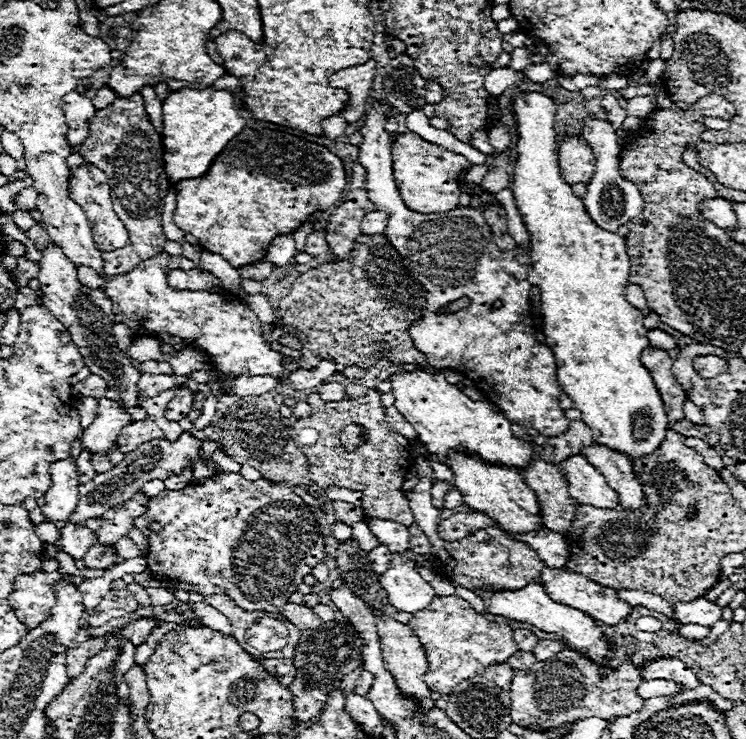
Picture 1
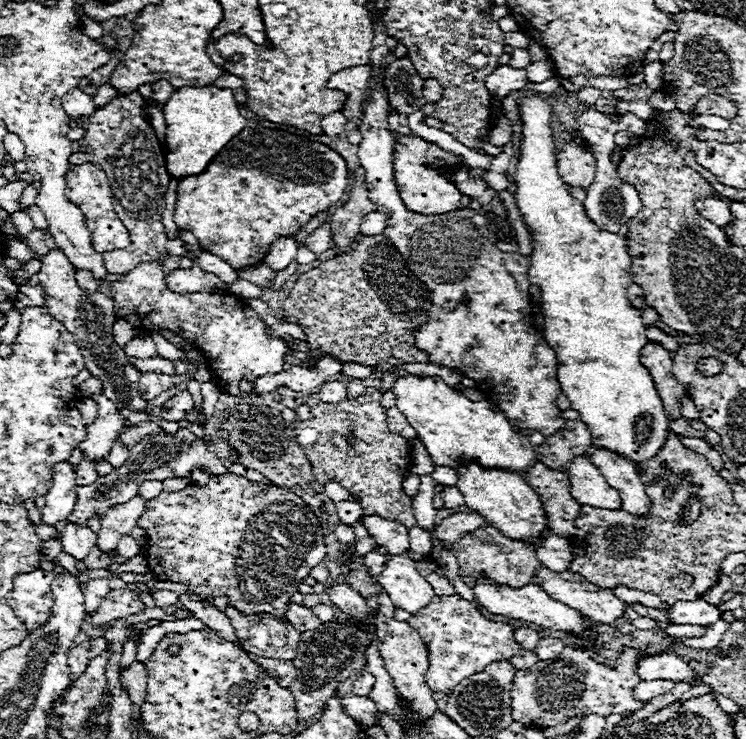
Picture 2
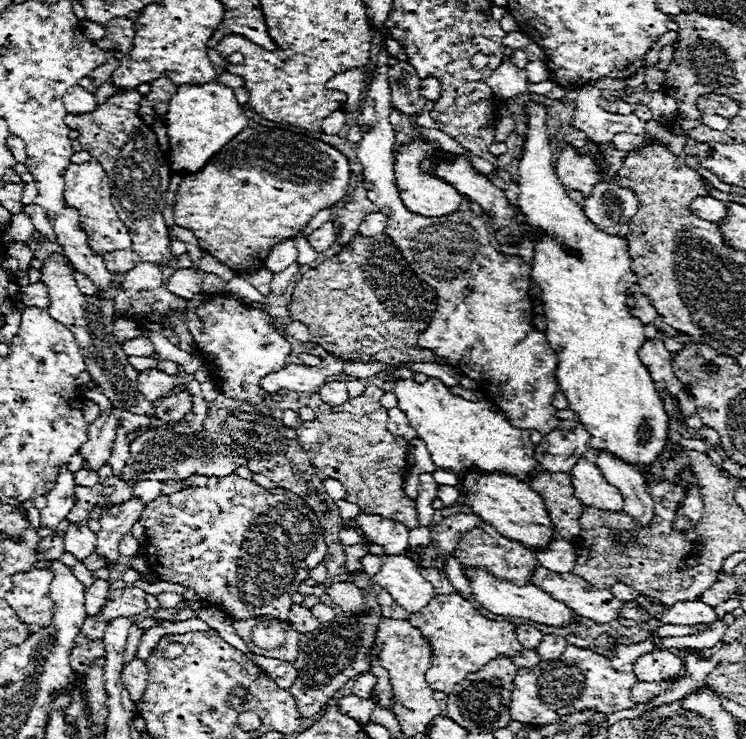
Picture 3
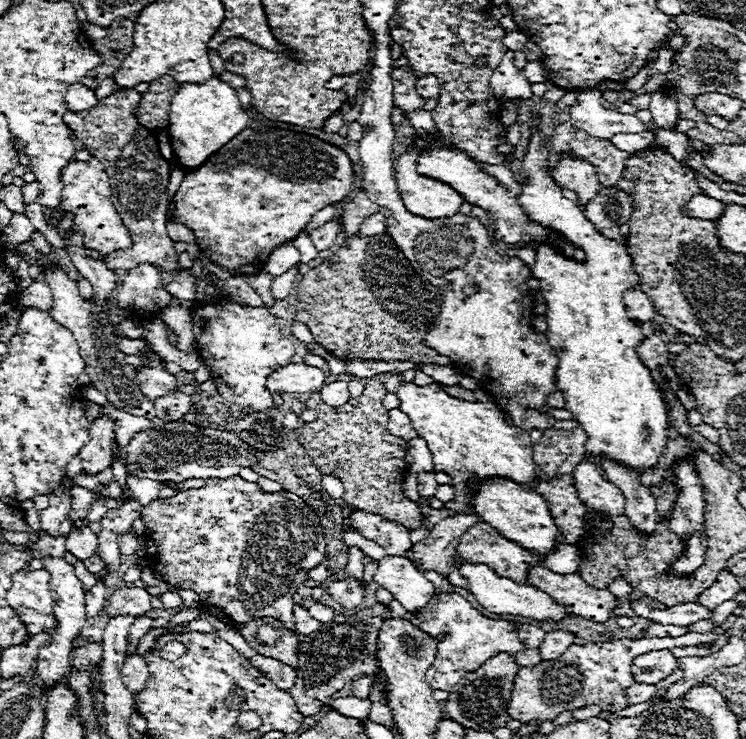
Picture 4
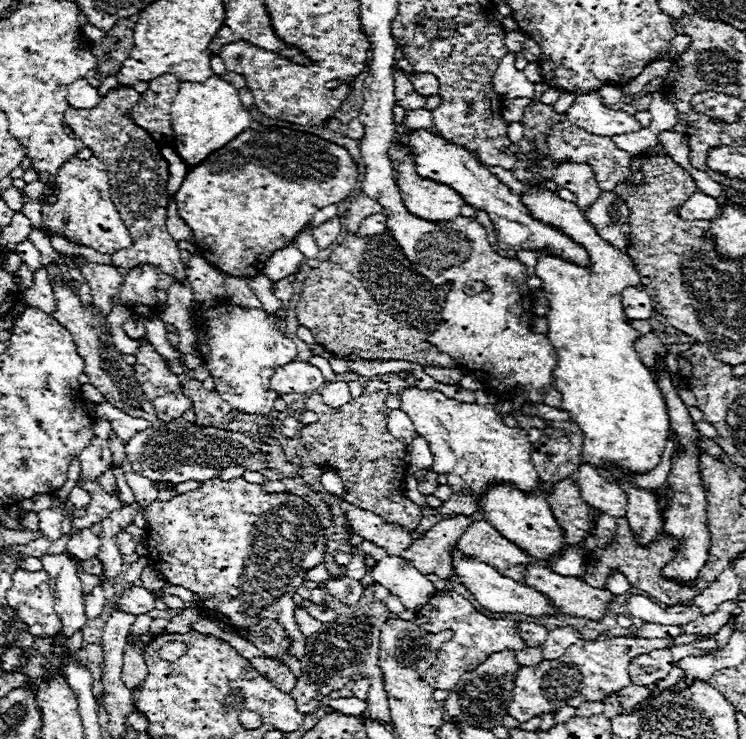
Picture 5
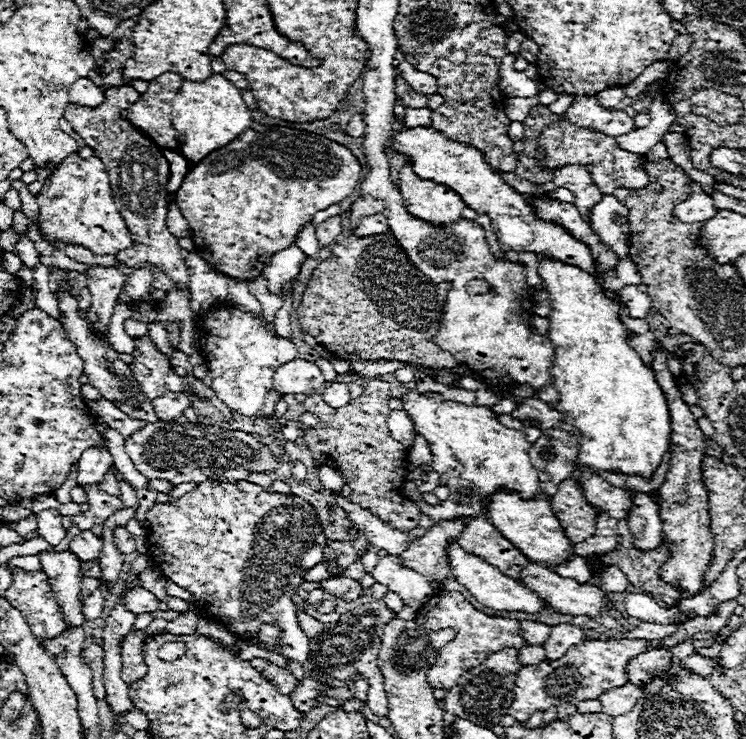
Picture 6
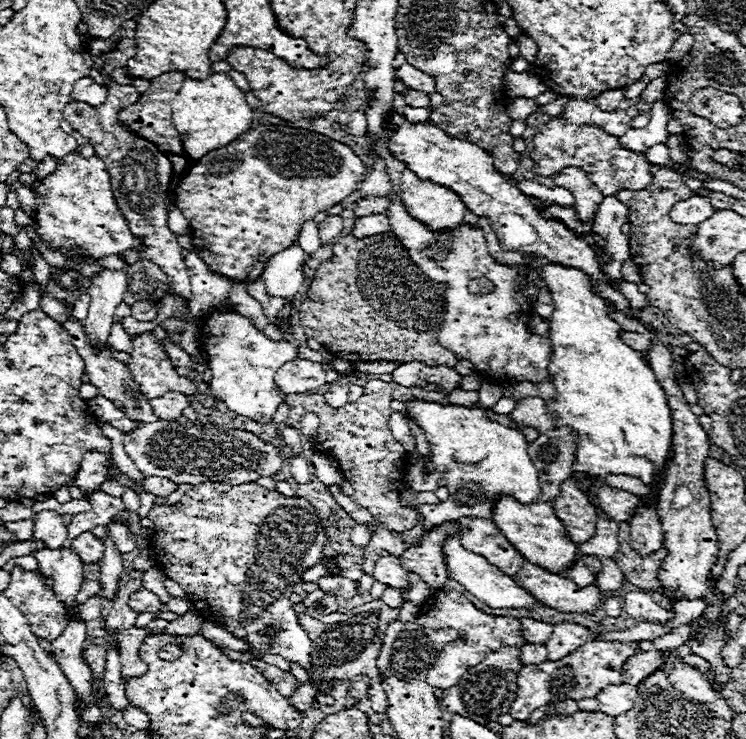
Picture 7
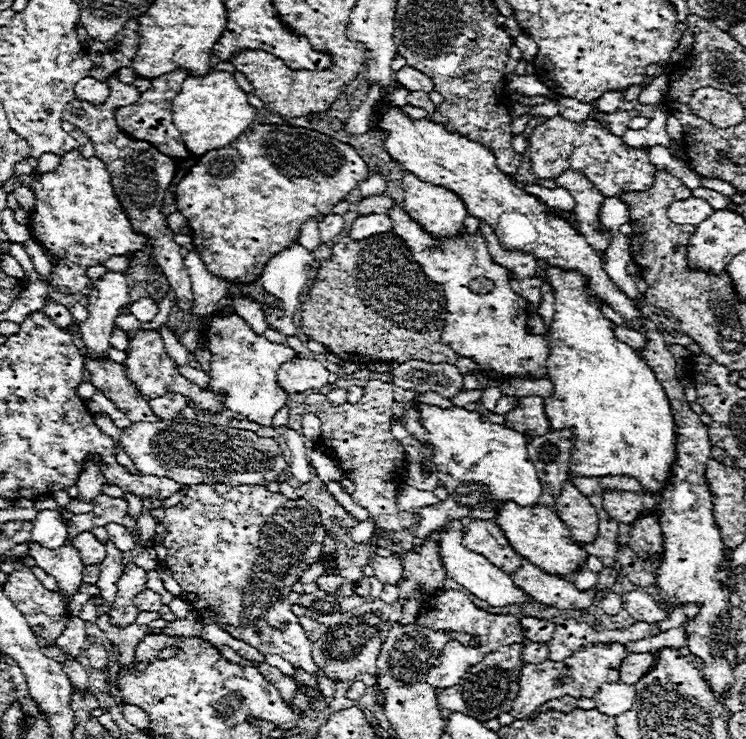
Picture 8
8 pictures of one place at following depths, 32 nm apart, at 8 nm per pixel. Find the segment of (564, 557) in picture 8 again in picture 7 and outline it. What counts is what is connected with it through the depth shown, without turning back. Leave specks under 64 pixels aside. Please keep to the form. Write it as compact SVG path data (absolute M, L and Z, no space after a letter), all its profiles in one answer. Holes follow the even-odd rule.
M500 496L494 502L492 508L492 522L500 526L500 532L528 558L530 562L536 562L538 566L544 566L546 570L560 572L562 568L568 568L580 554L576 552L576 544L568 538L568 532L564 530L562 522L556 518L552 506L548 502L532 502L532 504L520 504L514 496Z

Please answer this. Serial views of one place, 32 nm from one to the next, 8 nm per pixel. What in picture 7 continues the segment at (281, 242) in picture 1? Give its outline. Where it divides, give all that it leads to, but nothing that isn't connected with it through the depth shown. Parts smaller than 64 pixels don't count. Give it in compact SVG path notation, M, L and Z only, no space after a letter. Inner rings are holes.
M296 244L280 254L274 254L262 272L268 294L292 300L304 282L302 268L308 258L310 256Z

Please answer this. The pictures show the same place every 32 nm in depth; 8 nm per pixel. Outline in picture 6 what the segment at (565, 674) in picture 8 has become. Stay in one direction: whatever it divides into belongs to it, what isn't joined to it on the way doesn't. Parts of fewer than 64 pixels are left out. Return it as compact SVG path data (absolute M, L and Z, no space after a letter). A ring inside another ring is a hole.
M586 640L572 646L568 654L556 662L544 660L536 666L522 666L520 674L516 674L514 702L508 708L508 714L518 722L526 722L538 710L544 712L566 702L576 706L582 700L598 700L604 692L628 684L626 666L630 658L654 648L660 648L660 640Z

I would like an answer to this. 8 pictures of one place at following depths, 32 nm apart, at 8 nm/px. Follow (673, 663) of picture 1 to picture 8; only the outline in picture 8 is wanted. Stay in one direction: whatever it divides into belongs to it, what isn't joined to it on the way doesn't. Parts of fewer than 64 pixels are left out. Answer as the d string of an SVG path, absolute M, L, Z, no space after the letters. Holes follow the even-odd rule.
M646 652L646 654L630 654L624 658L624 666L620 666L620 682L624 684L634 684L638 682L652 666L656 664L656 654Z

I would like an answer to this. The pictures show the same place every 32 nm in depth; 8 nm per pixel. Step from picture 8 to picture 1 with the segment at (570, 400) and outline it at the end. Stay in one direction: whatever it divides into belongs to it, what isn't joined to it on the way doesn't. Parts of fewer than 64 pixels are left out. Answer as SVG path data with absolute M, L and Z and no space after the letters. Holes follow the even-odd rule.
M518 92L512 96L512 112L516 116L518 132L518 158L512 174L512 192L522 222L530 234L532 262L528 268L528 282L540 288L541 332L546 346L556 356L556 376L560 388L576 404L574 408L582 412L582 422L590 426L596 444L604 444L628 456L652 454L664 440L668 420L654 380L640 362L640 354L648 346L642 324L644 316L624 298L626 286L630 284L628 274L632 266L630 256L626 254L624 238L596 226L596 222L588 216L584 202L562 178L554 132L556 102L544 92Z

